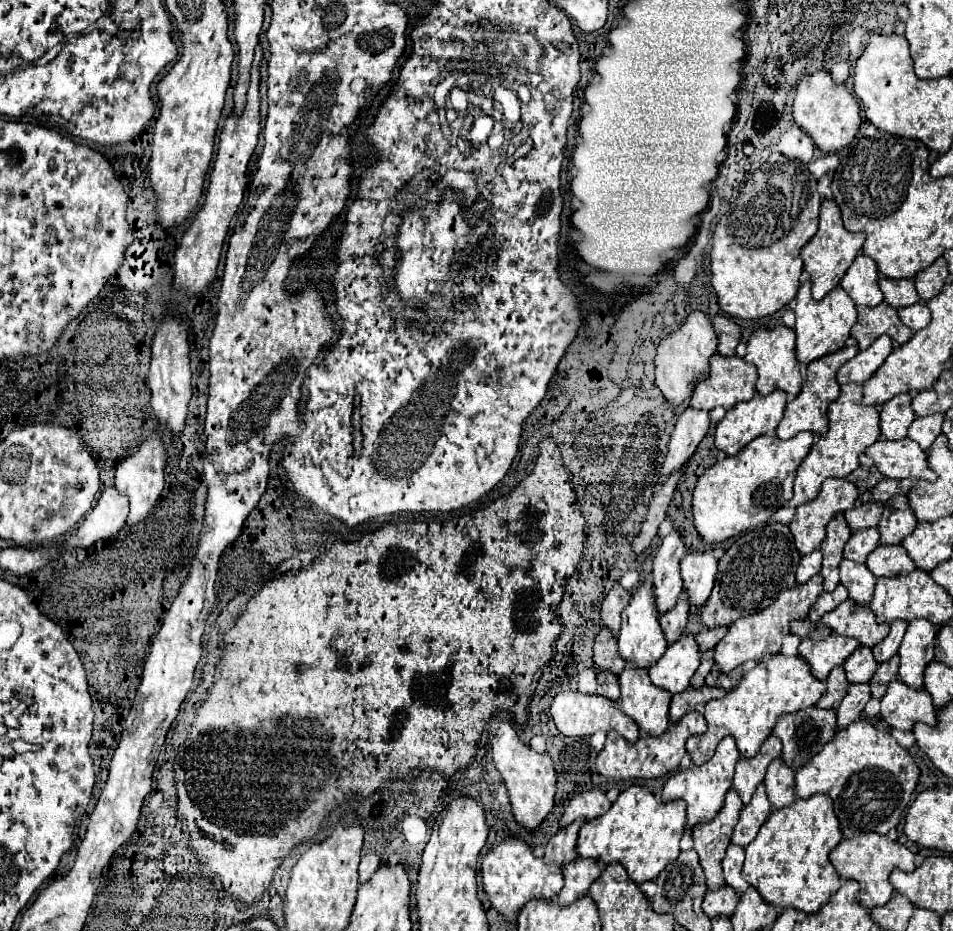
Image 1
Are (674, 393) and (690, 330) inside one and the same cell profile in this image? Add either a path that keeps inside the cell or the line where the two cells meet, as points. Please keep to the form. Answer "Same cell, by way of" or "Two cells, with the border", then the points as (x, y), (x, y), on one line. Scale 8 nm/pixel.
Same cell, by way of (694, 338)

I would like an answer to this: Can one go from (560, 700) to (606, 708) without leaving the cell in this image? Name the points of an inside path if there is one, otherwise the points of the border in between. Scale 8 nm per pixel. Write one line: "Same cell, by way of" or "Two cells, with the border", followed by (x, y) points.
Same cell, by way of (584, 700)

